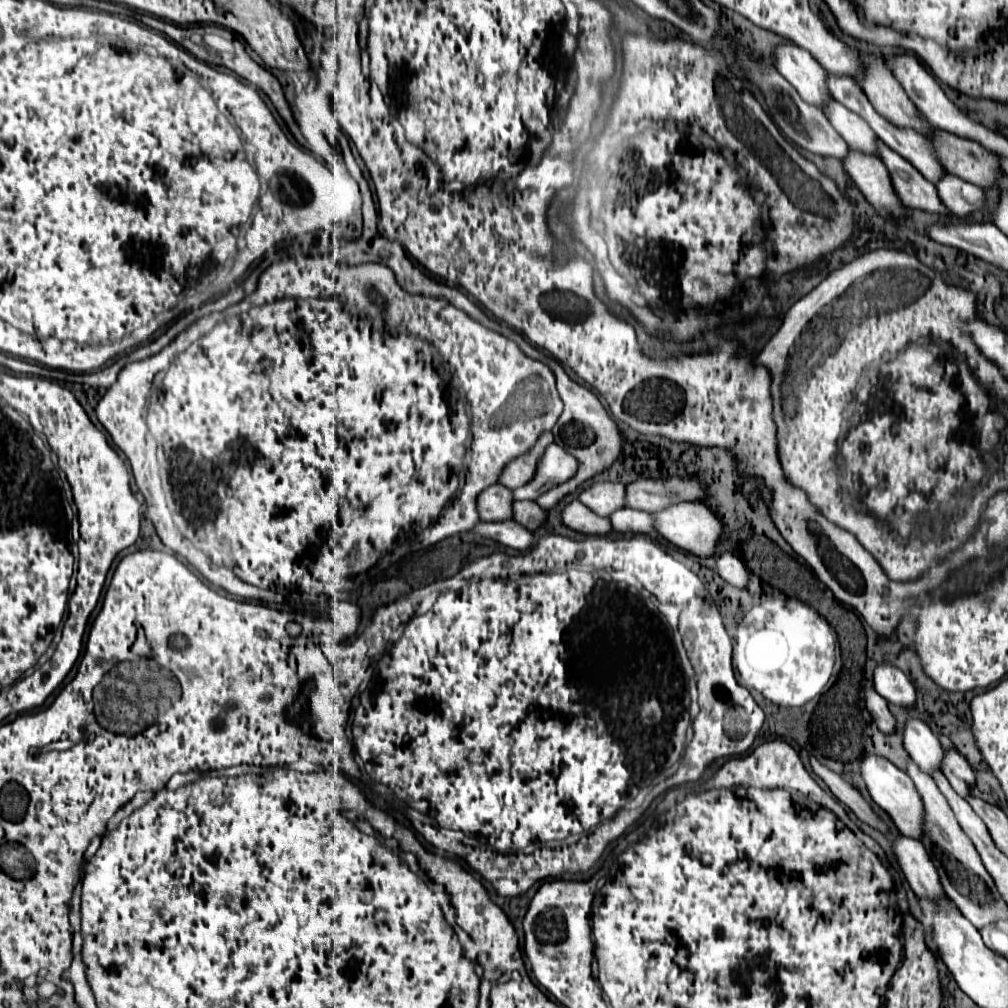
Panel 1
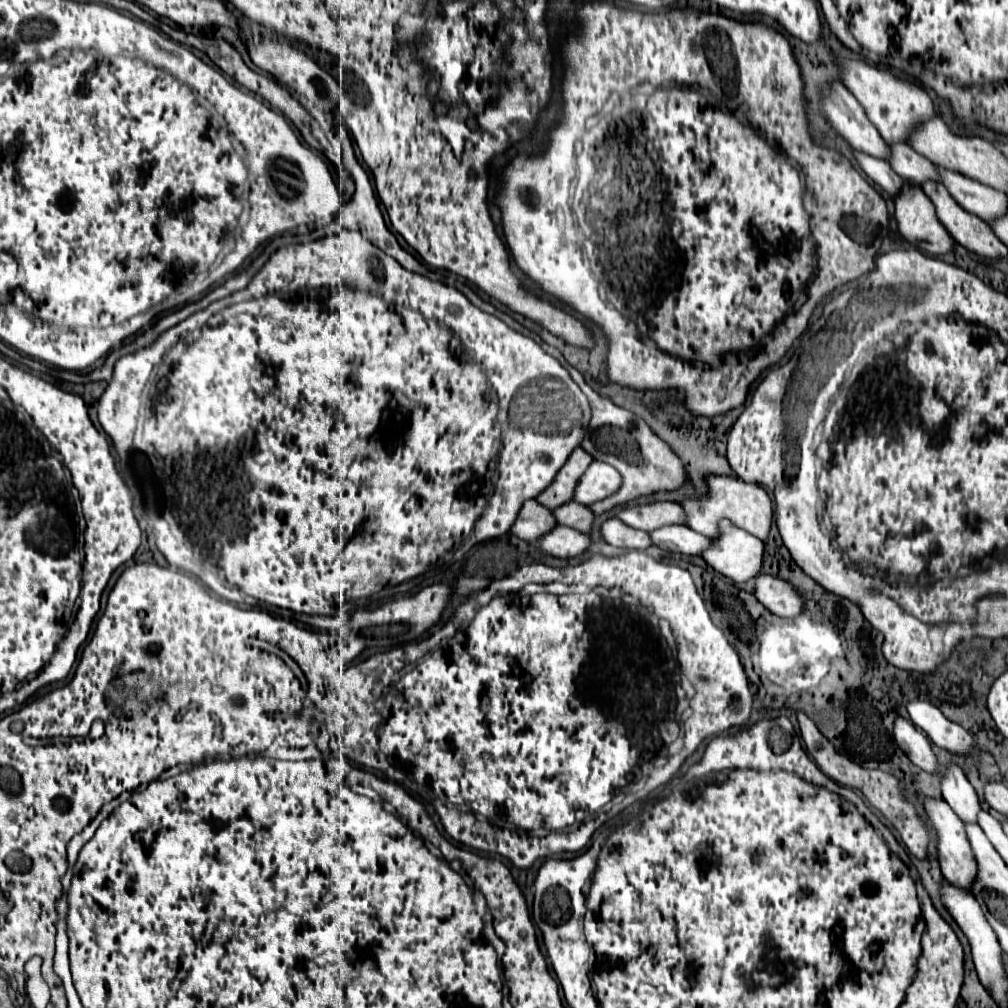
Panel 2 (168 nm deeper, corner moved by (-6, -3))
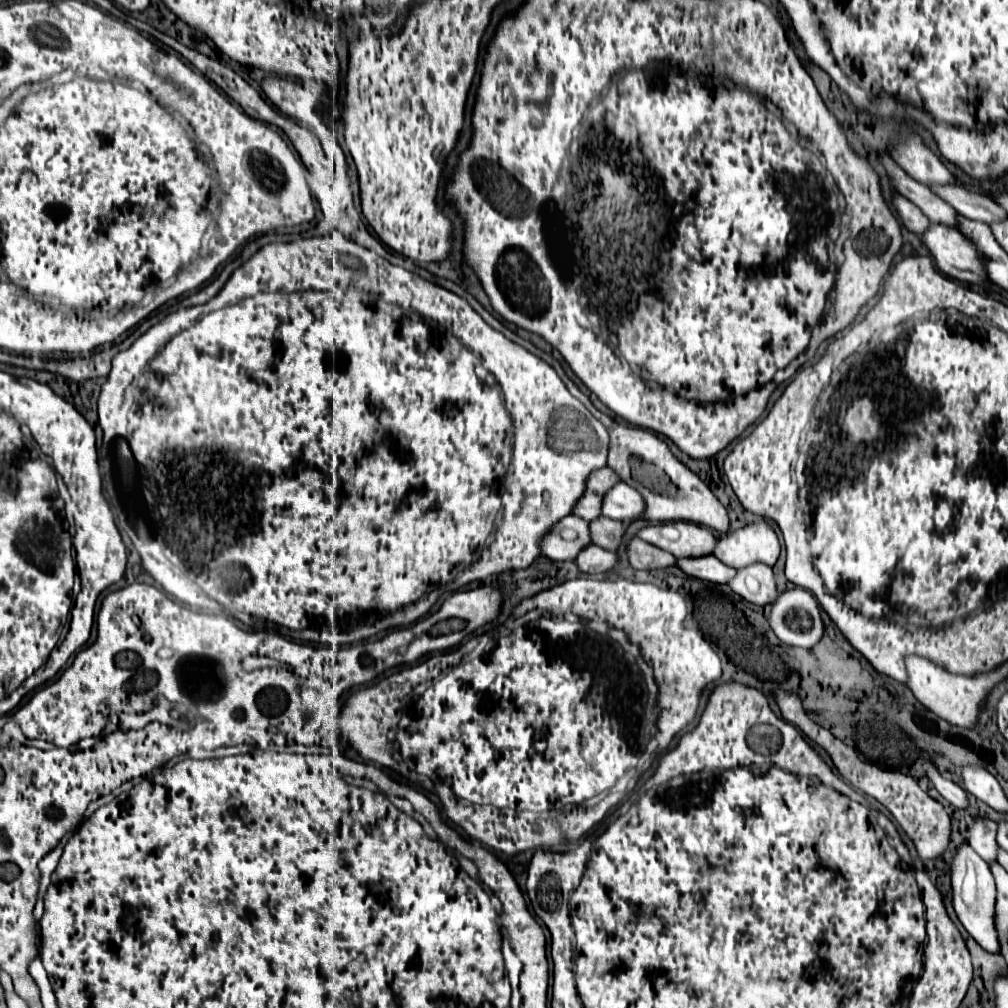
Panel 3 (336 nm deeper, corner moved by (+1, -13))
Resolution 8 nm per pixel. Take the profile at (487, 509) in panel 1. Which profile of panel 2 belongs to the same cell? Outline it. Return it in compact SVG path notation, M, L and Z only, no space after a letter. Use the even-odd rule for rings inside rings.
M527 501L519 513L519 521L515 521L511 533L525 541L537 541L557 527L557 519L551 509L543 507L537 501Z

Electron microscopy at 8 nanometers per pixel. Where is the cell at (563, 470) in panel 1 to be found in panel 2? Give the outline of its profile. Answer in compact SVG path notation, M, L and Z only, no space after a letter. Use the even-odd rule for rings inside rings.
M595 461L595 465L591 465L587 469L587 473L581 477L581 481L577 485L577 493L575 493L573 501L571 501L571 503L579 504L579 508L558 507L553 514L556 519L557 515L596 518L589 505L617 493L621 489L621 483L623 483L623 479L621 479L617 469L613 469L609 463Z

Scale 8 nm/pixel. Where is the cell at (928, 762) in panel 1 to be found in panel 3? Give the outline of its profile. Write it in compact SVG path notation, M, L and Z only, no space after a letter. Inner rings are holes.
M976 815L964 831L966 841L970 843L970 847L984 859L984 861L994 861L996 859L996 823L988 817L980 817Z

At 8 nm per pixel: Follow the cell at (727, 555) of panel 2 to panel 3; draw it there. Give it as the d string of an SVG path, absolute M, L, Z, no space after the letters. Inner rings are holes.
M752 563L748 567L736 569L736 575L728 583L728 587L746 601L756 603L760 607L772 603L778 597L774 573L764 563Z

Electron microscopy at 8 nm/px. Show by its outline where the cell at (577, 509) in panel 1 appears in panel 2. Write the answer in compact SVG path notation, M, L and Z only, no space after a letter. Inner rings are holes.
M617 517L615 519L607 519L601 525L601 529L603 529L605 541L609 545L615 545L615 547L621 547L621 549L639 549L639 551L645 551L645 549L649 549L653 545L649 533L633 529L629 525L625 525L623 521L619 521Z

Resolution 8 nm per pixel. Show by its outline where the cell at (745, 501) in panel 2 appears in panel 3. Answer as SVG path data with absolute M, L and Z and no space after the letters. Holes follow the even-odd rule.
M758 517L756 521L744 523L742 527L732 527L728 533L716 535L714 555L734 569L754 561L772 567L780 555L780 543L768 521Z

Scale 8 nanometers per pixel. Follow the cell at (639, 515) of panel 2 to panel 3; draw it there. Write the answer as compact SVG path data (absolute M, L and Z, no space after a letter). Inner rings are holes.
M688 521L648 525L638 529L636 535L664 551L670 551L674 557L698 557L708 555L714 549L712 531Z

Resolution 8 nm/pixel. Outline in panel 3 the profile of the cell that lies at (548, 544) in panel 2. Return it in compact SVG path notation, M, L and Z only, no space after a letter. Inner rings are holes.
M588 545L584 547L584 551L580 551L580 555L576 555L574 563L582 573L594 575L594 573L604 573L612 569L612 565L616 563L616 555L598 545Z

